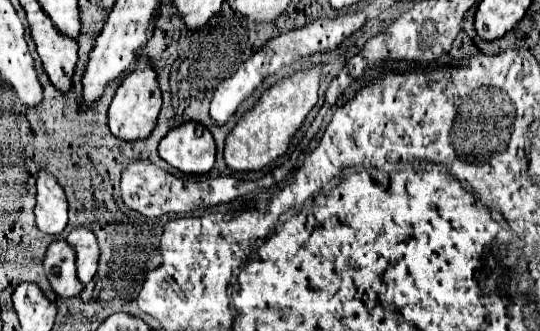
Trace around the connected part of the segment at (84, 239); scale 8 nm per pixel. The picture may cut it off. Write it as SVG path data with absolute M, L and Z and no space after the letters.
M73 229L65 241L75 249L77 277L83 285L87 285L95 277L99 261L99 247L95 235L89 229Z

